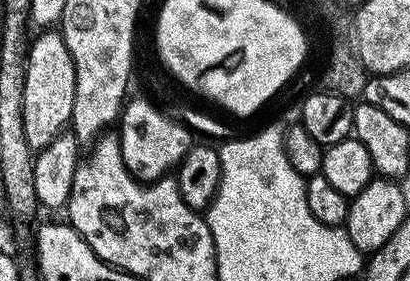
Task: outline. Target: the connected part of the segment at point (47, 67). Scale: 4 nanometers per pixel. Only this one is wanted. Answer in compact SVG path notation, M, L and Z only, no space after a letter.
M50 27L39 33L28 45L24 79L24 135L34 151L48 148L57 133L71 124L76 95L76 71L61 32Z

